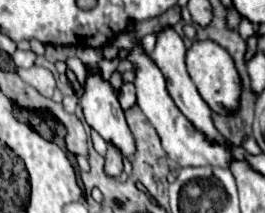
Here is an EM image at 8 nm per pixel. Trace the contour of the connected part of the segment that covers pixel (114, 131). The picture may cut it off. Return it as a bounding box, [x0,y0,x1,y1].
[80,66,134,156]

